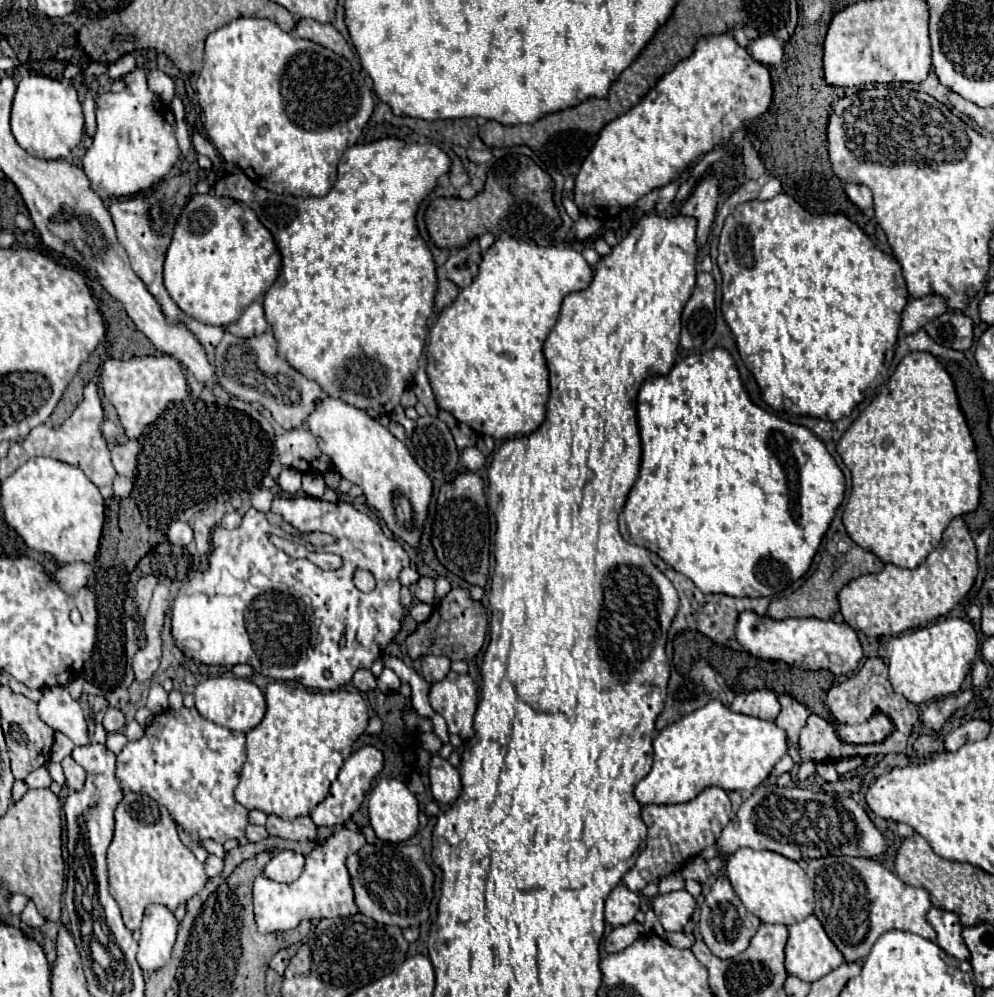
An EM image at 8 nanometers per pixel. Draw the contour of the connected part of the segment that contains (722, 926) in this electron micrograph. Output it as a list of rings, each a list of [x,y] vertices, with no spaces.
[[[720,875],[716,879],[710,893],[706,897],[702,897],[702,901],[700,901],[698,931],[704,939],[704,943],[708,945],[708,949],[720,959],[732,959],[732,957],[740,955],[742,951],[746,951],[746,947],[750,945],[750,939],[756,935],[760,923],[762,921],[756,915],[752,915],[744,909],[742,901],[734,893],[728,877],[724,877],[724,875]]]

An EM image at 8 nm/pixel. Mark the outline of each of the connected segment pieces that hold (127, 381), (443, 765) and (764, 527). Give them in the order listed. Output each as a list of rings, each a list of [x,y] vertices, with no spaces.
[[[170,355],[132,357],[128,361],[108,359],[100,373],[100,385],[102,385],[104,397],[114,405],[118,419],[124,427],[124,433],[128,437],[126,443],[116,443],[114,447],[110,447],[112,465],[118,475],[132,479],[136,473],[136,459],[140,453],[140,437],[144,435],[146,427],[154,425],[170,403],[178,403],[188,395],[184,369]]]
[[[434,755],[430,759],[430,791],[438,803],[452,803],[460,795],[460,775],[458,769],[452,767],[446,759]]]
[[[710,349],[706,353],[692,353],[684,357],[674,369],[666,375],[656,375],[644,381],[642,389],[638,391],[636,399],[636,413],[638,413],[638,429],[642,439],[642,465],[640,475],[634,483],[634,487],[628,493],[626,505],[618,517],[620,535],[634,545],[642,545],[648,551],[656,553],[666,565],[676,569],[678,573],[686,575],[694,581],[694,585],[702,593],[724,593],[730,597],[768,597],[778,595],[786,591],[796,579],[800,579],[820,547],[820,541],[824,533],[830,527],[830,521],[836,515],[836,509],[840,507],[844,499],[844,473],[824,447],[824,443],[806,427],[788,423],[760,407],[756,407],[748,393],[742,387],[738,369],[726,349]]]

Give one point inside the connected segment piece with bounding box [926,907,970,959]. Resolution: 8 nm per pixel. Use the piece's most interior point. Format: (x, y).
(947, 925)

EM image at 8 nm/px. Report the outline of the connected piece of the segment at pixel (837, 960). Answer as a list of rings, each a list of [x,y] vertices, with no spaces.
[[[816,915],[806,917],[802,923],[790,925],[786,943],[786,971],[802,981],[816,981],[844,963],[844,955],[830,943],[822,923]]]

